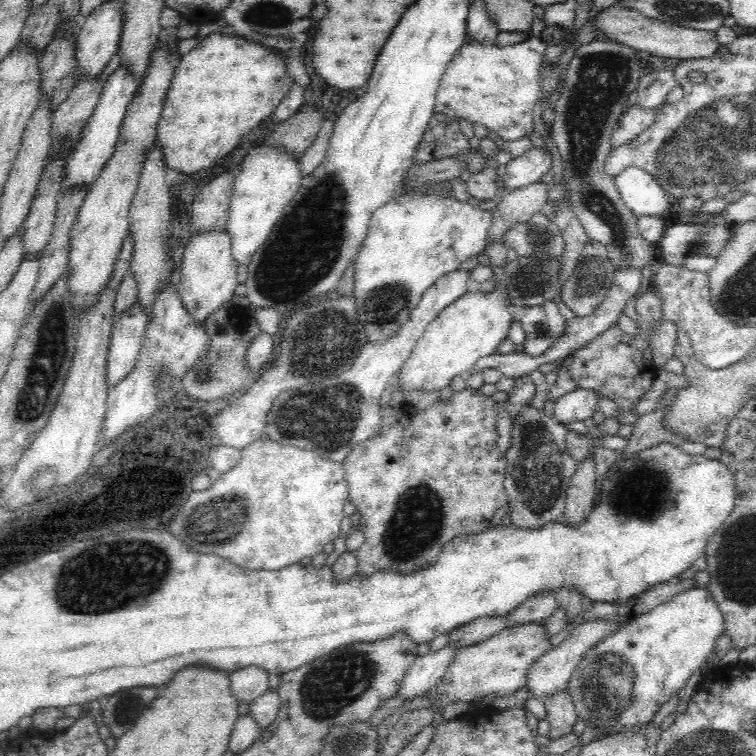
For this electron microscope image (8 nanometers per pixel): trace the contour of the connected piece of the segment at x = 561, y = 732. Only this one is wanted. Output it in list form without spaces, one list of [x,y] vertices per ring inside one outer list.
[[[562,692],[544,698],[547,710],[547,720],[550,730],[547,734],[552,740],[563,737],[574,731],[579,731],[579,720],[576,714],[576,705],[570,697],[570,693]]]

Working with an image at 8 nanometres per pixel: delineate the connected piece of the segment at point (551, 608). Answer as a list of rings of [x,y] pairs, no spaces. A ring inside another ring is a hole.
[[[542,594],[526,600],[518,608],[508,614],[508,627],[524,623],[540,623],[546,620],[557,608],[554,594]]]

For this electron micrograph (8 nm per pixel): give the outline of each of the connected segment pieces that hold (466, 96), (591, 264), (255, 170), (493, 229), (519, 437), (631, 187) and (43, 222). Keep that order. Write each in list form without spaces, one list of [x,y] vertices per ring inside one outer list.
[[[464,43],[444,71],[433,114],[477,122],[505,142],[527,136],[533,130],[532,111],[541,96],[540,79],[536,77],[544,58],[546,44],[532,44],[532,52],[522,52],[518,43],[507,46]]]
[[[588,239],[578,259],[572,275],[564,282],[560,289],[560,300],[563,302],[576,317],[583,318],[591,316],[596,308],[602,305],[606,294],[610,290],[612,281],[615,277],[614,265],[608,257],[606,246],[601,242]]]
[[[252,146],[234,181],[229,204],[226,232],[232,243],[232,260],[248,264],[251,256],[266,241],[275,224],[280,220],[285,206],[300,188],[302,173],[298,160],[283,152],[284,147],[265,148]]]
[[[541,180],[506,193],[495,208],[492,224],[488,230],[487,242],[506,237],[516,225],[526,222],[533,214],[541,212],[548,200],[549,185]]]
[[[530,406],[512,420],[511,429],[511,446],[505,453],[507,464],[503,482],[511,521],[519,527],[540,527],[561,519],[570,478],[577,466],[577,461],[566,449],[565,437],[570,430],[548,417],[544,410]]]
[[[636,166],[628,167],[615,176],[614,185],[635,215],[660,217],[660,214],[674,210],[675,205],[658,181]]]
[[[56,157],[43,170],[30,210],[22,224],[23,256],[40,256],[41,250],[51,239],[57,200],[62,196],[61,176],[64,175],[65,161]]]

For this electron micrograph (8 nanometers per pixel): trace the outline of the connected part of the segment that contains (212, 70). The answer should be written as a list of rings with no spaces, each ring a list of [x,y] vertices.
[[[222,31],[210,33],[201,39],[201,43],[187,54],[181,55],[180,63],[174,68],[165,92],[160,120],[157,123],[158,145],[163,151],[167,168],[192,174],[214,166],[238,146],[242,136],[250,128],[266,120],[274,108],[280,104],[280,98],[294,83],[294,77],[286,72],[286,58],[268,48],[248,44],[248,40],[236,34],[224,34]]]

